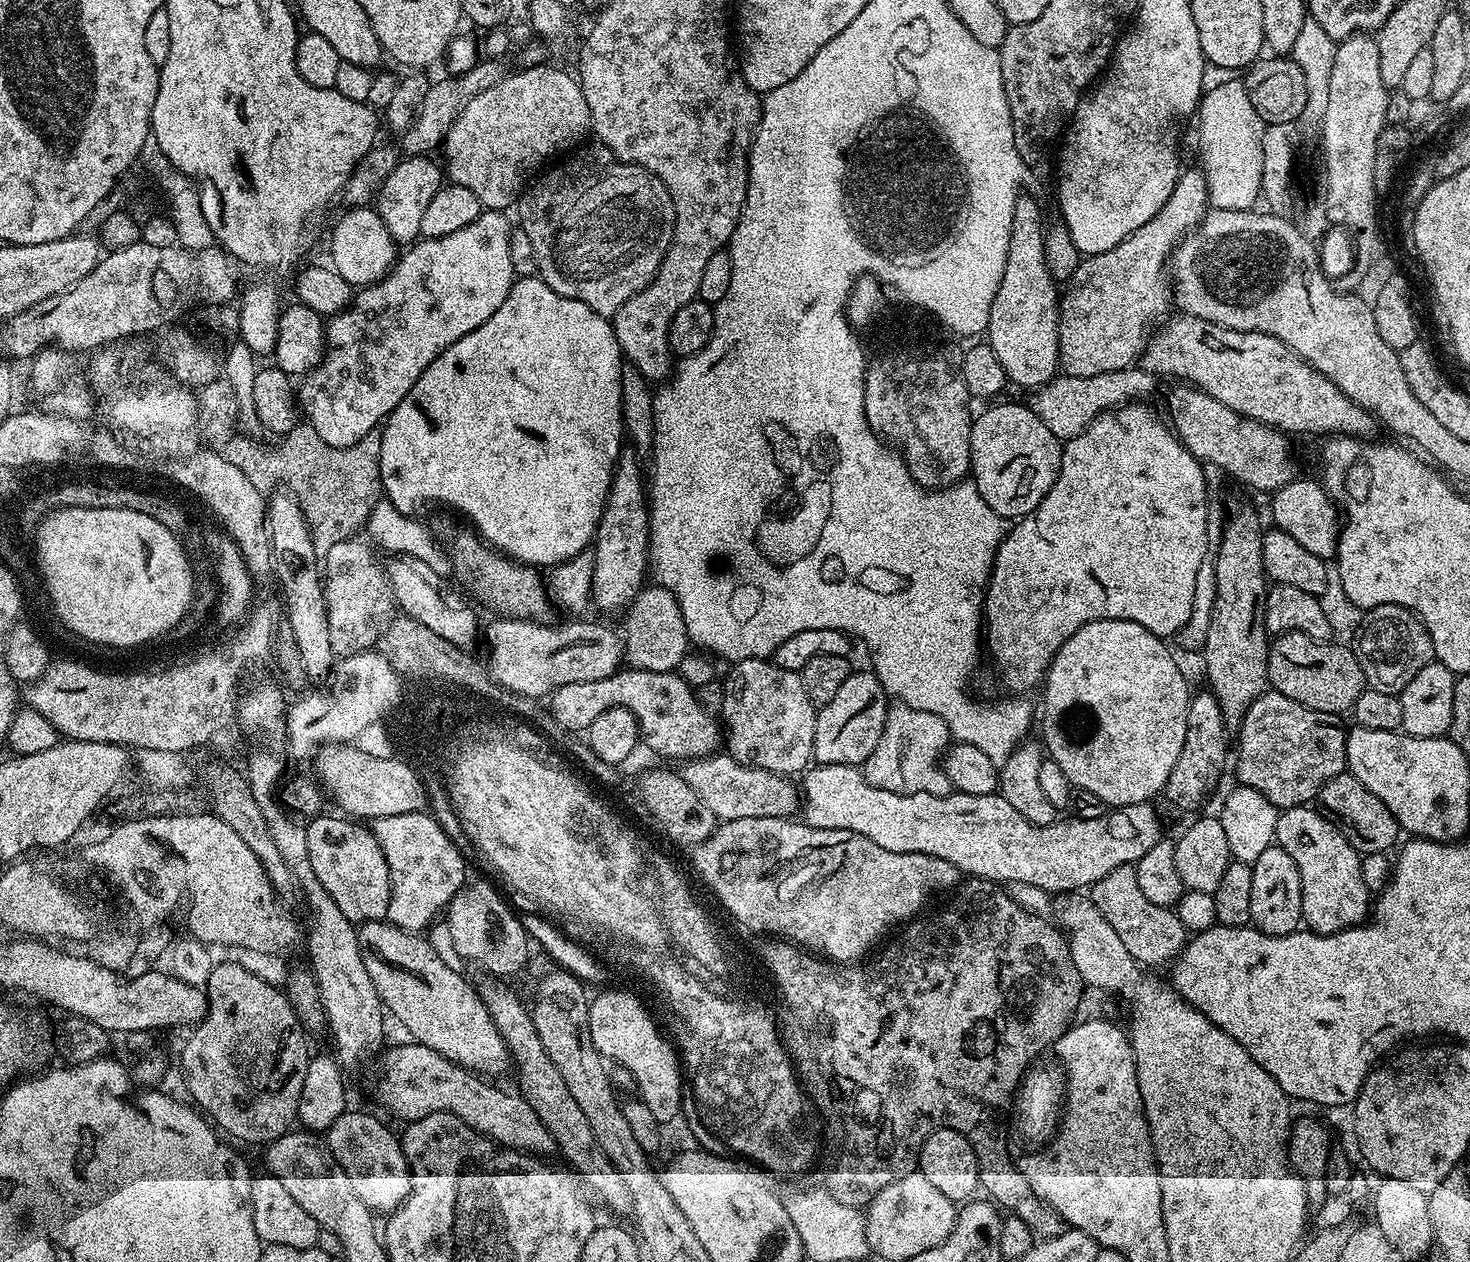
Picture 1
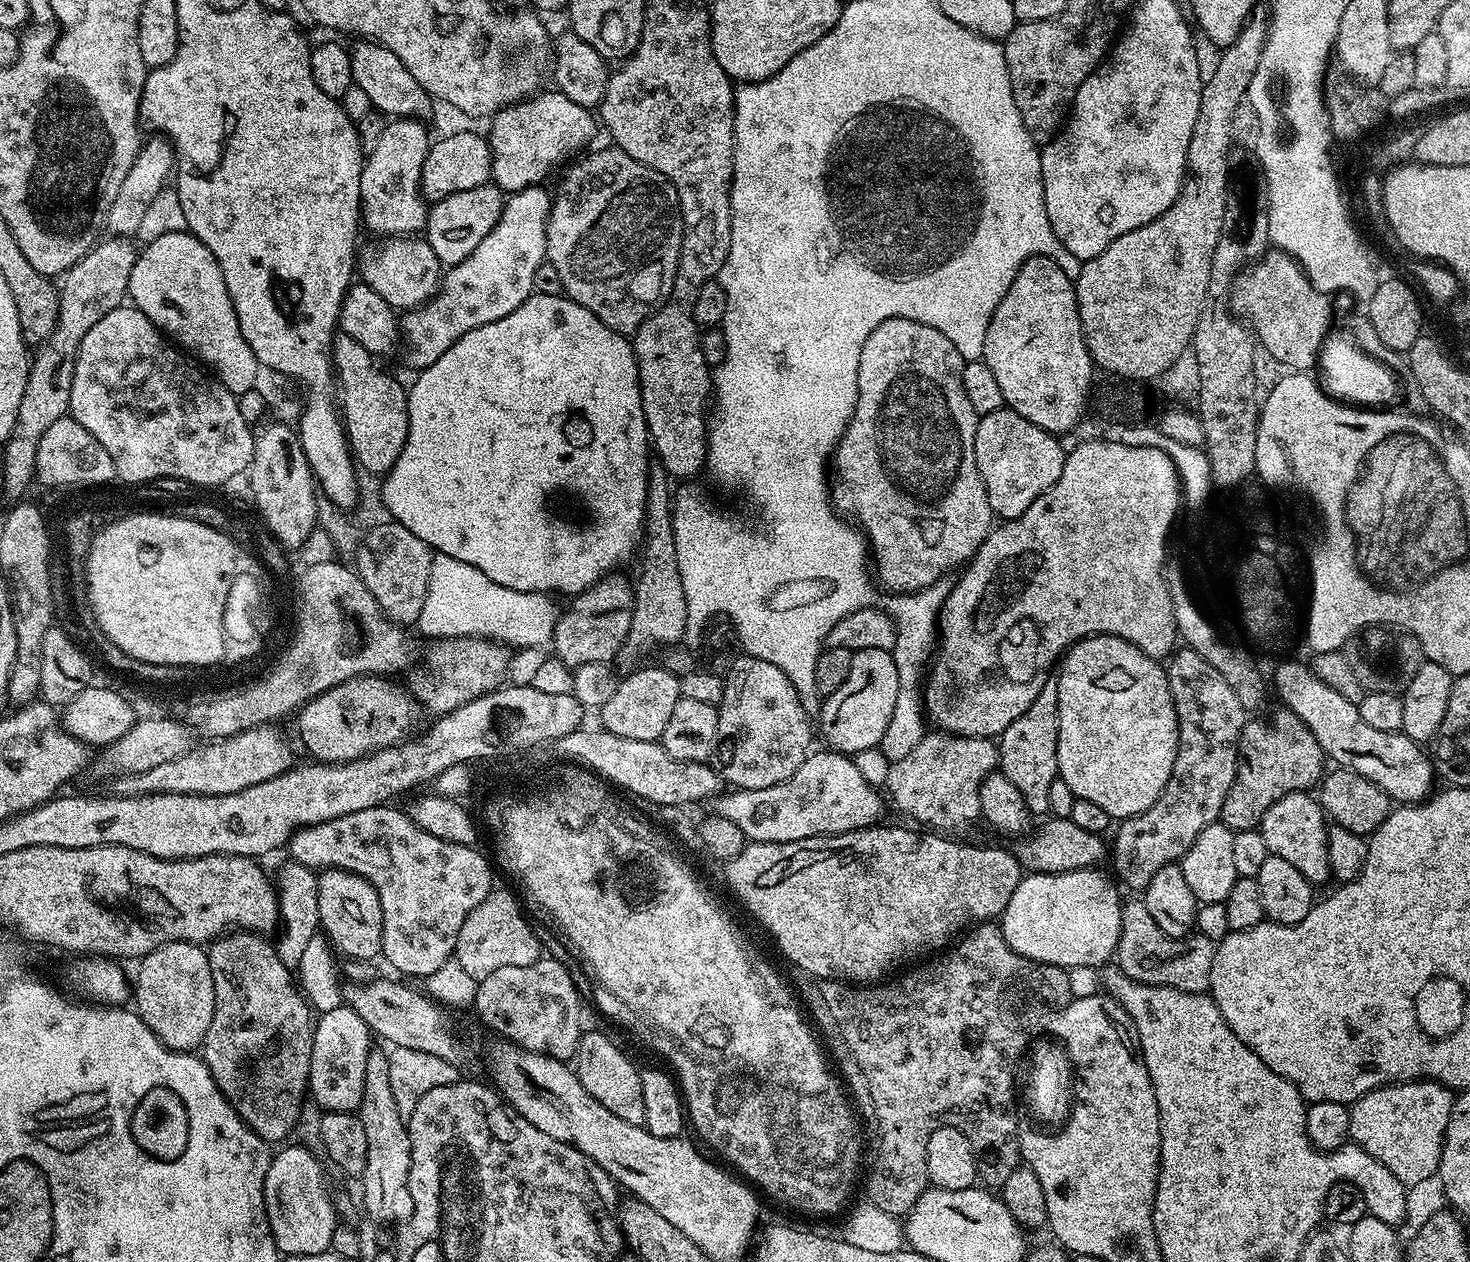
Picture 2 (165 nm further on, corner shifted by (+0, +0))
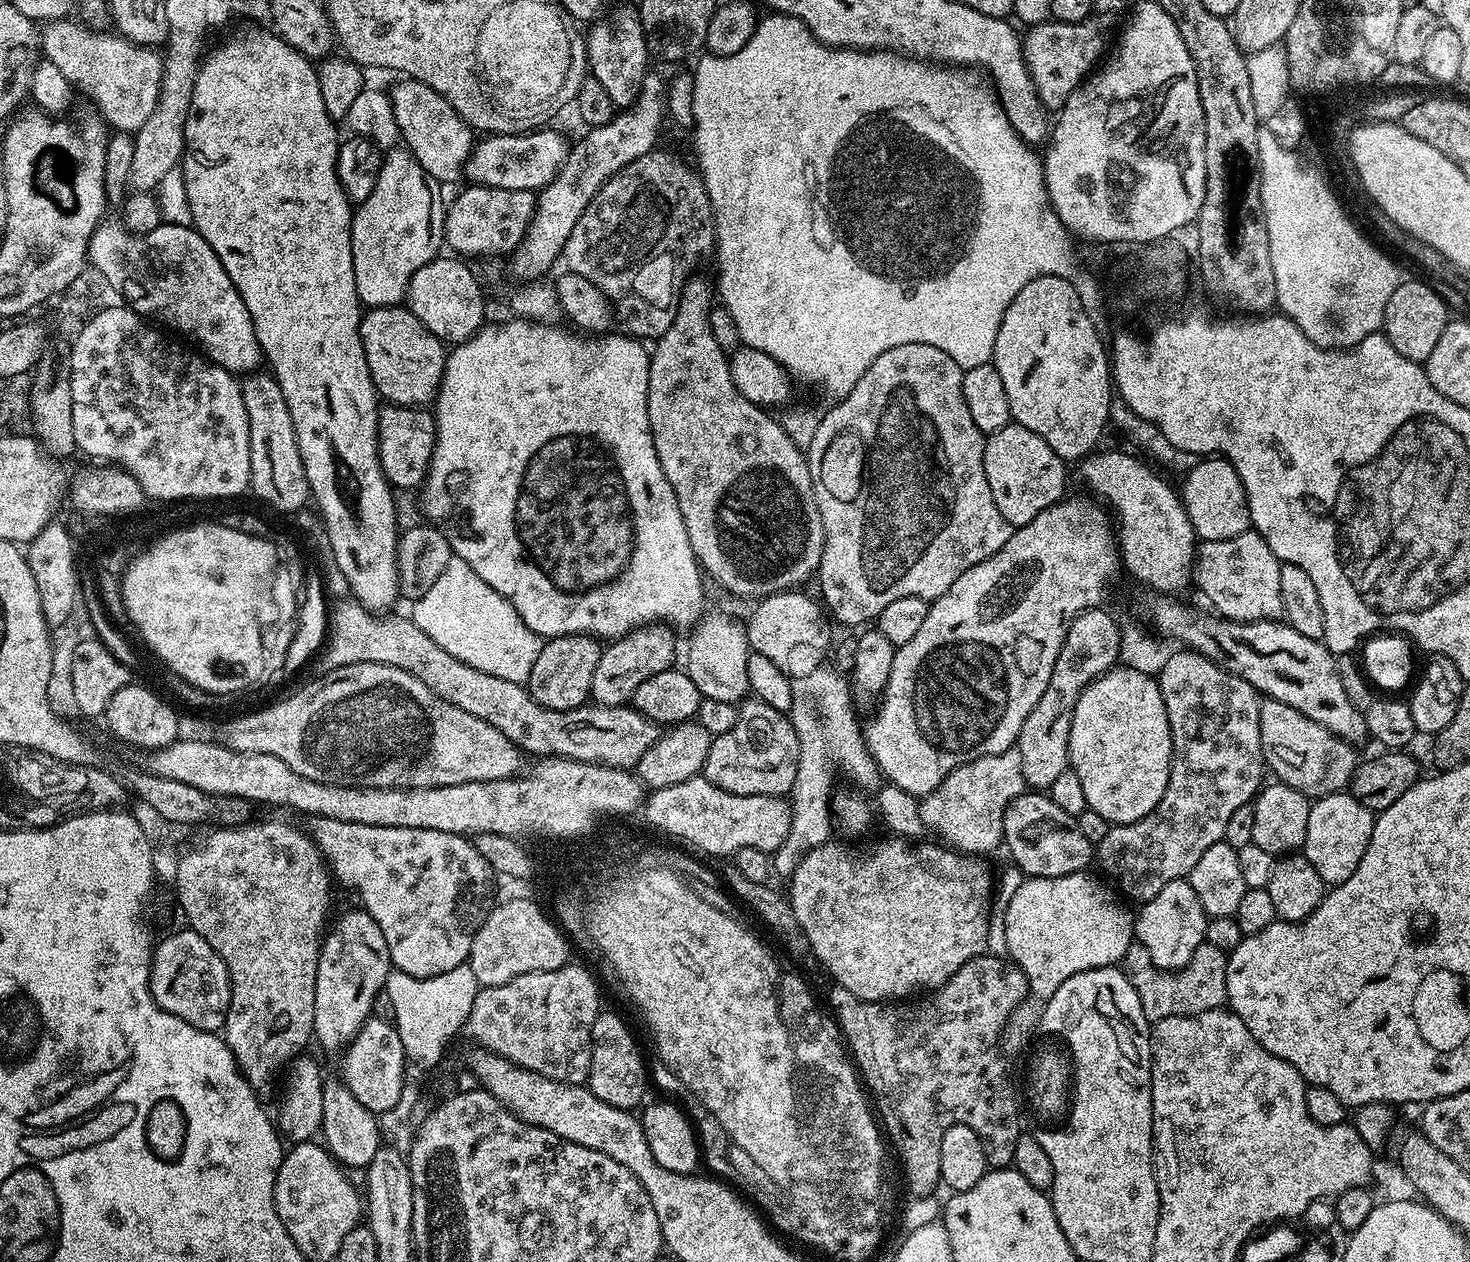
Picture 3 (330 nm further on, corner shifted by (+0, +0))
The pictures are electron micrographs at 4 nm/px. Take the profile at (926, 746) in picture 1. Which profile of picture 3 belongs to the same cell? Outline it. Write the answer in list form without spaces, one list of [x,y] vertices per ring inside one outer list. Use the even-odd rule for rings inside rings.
[[[1013,746],[997,756],[983,756],[950,770],[940,785],[919,801],[920,817],[925,829],[933,828],[945,845],[961,854],[992,852],[1004,842],[1006,806],[1025,790],[1022,754]]]

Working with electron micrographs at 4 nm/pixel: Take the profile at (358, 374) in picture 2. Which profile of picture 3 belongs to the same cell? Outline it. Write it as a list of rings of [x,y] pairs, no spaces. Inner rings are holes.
[[[385,403],[378,414],[378,458],[384,477],[393,489],[419,489],[432,466],[436,445],[436,417],[423,407],[407,408]]]

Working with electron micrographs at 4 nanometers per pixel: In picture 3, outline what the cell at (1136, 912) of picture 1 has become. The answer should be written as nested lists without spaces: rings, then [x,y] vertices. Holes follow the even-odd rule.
[[[1205,942],[1198,946],[1198,950],[1194,950],[1194,958],[1190,958],[1190,962],[1186,962],[1184,968],[1165,972],[1151,966],[1145,967],[1145,972],[1134,976],[1134,983],[1148,1021],[1155,1022],[1175,1016],[1193,1016],[1215,1008],[1224,1008],[1228,998],[1226,994],[1227,965],[1226,953],[1218,950],[1218,946],[1210,946]]]

